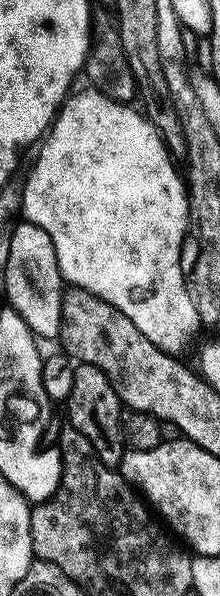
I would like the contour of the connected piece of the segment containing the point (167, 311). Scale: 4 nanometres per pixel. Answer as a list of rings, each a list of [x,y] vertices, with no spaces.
[[[88,88],[82,93],[74,92],[66,97],[65,102],[58,109],[47,136],[40,142],[41,150],[38,151],[37,162],[34,163],[33,170],[30,171],[29,178],[25,181],[25,189],[20,190],[20,212],[26,222],[37,224],[50,235],[55,247],[55,255],[58,256],[61,276],[70,286],[91,291],[99,299],[103,299],[119,311],[123,311],[123,315],[127,315],[127,319],[131,319],[131,323],[135,323],[135,327],[139,327],[139,331],[143,331],[143,335],[147,335],[147,339],[151,339],[151,343],[162,347],[177,345],[185,336],[191,334],[197,325],[199,326],[197,303],[191,292],[190,282],[187,280],[187,269],[185,273],[184,267],[181,266],[181,244],[185,241],[185,232],[188,231],[189,225],[191,229],[191,217],[189,221],[191,201],[187,196],[186,182],[183,180],[182,174],[181,177],[177,174],[176,167],[178,166],[171,160],[161,134],[144,112],[136,109],[136,113],[133,107],[126,107],[122,102],[113,101],[106,93],[100,92],[96,88]]]

